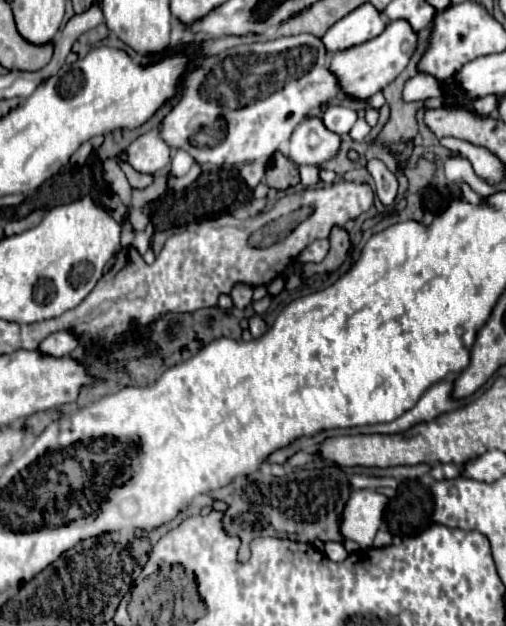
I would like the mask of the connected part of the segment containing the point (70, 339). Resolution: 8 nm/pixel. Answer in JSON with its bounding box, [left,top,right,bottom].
[38,330,80,356]

